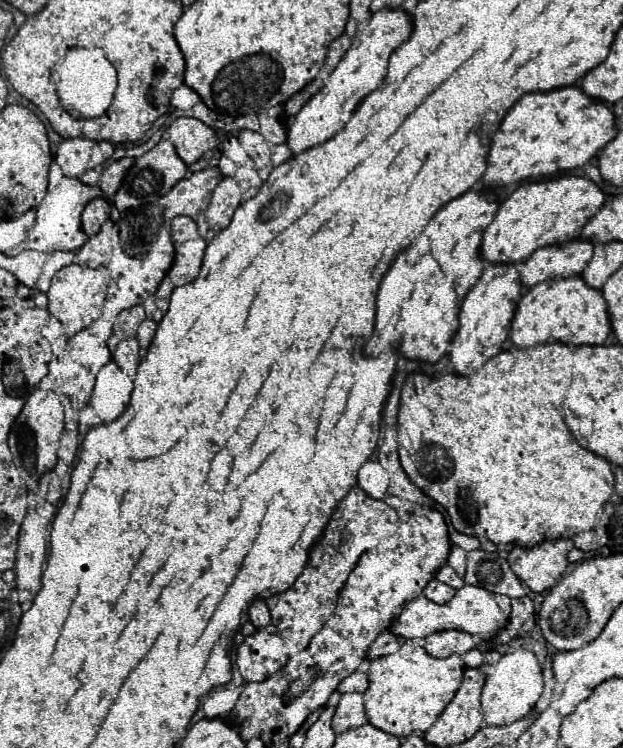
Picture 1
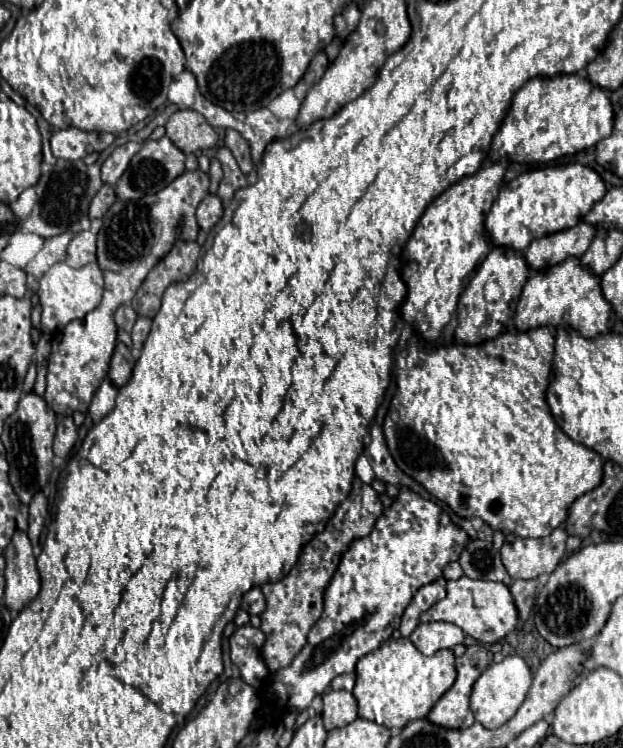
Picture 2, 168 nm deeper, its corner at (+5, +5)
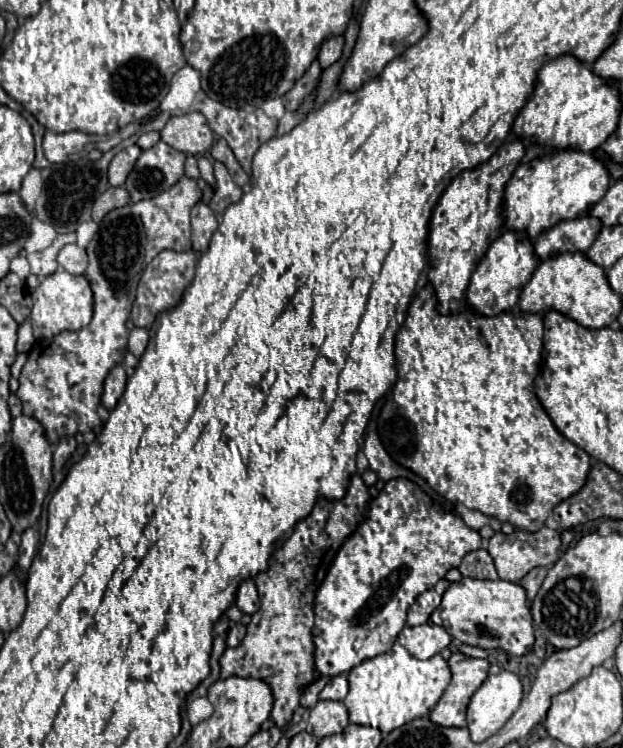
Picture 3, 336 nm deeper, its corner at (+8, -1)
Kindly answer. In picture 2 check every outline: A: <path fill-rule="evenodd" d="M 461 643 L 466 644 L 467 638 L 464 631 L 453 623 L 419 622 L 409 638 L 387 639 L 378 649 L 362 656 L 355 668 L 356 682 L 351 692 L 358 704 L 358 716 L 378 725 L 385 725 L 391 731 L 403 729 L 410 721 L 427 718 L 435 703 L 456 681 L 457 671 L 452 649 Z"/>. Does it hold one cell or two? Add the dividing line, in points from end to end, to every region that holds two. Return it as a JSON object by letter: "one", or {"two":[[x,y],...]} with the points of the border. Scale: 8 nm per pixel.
{"A":{"two":[[409,637],[409,640],[426,655],[433,654],[444,648],[451,649]]}}

